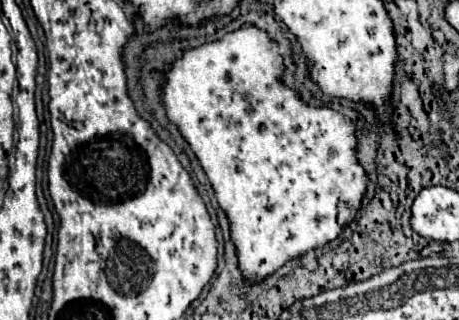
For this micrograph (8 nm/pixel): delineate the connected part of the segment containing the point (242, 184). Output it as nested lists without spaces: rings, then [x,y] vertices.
[[[245,23],[217,41],[183,49],[183,55],[161,71],[159,103],[199,159],[217,203],[229,219],[245,285],[259,285],[287,261],[335,241],[361,209],[369,187],[367,171],[357,159],[355,123],[335,109],[309,107],[297,91],[283,83],[283,59],[267,31]]]

